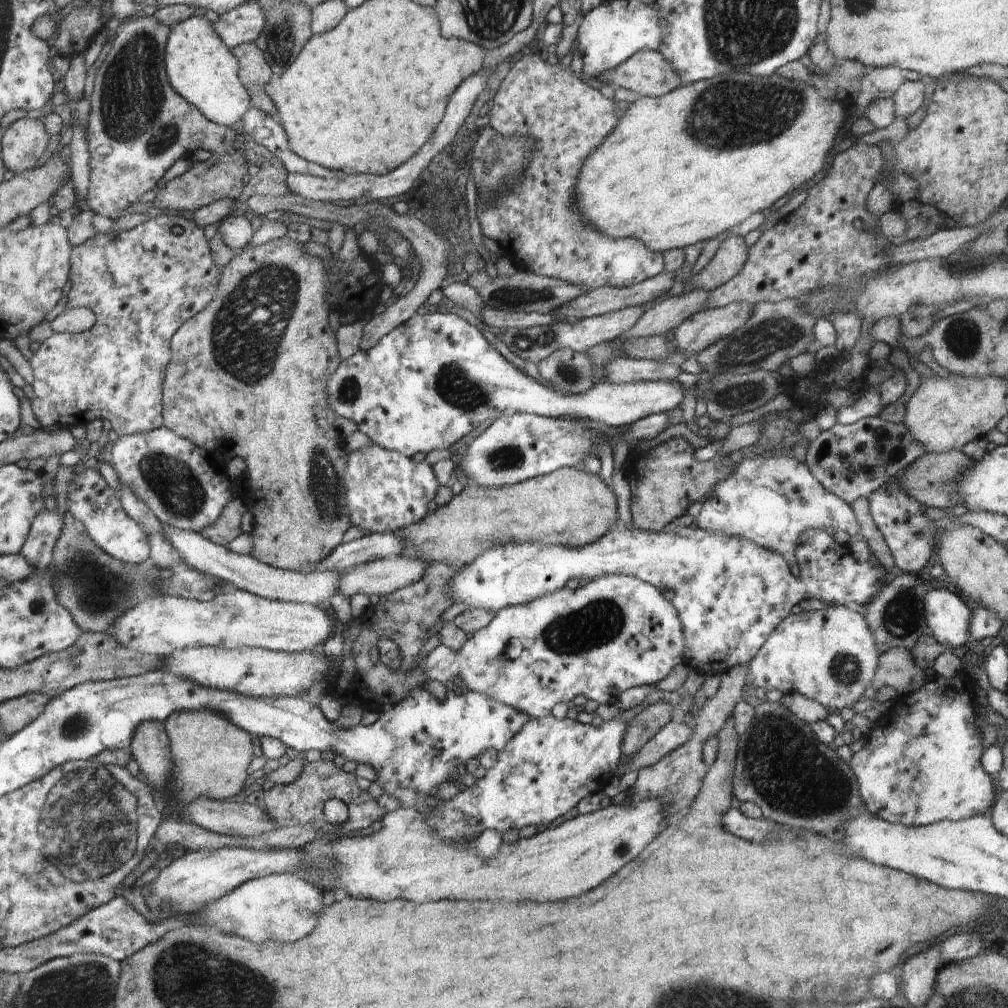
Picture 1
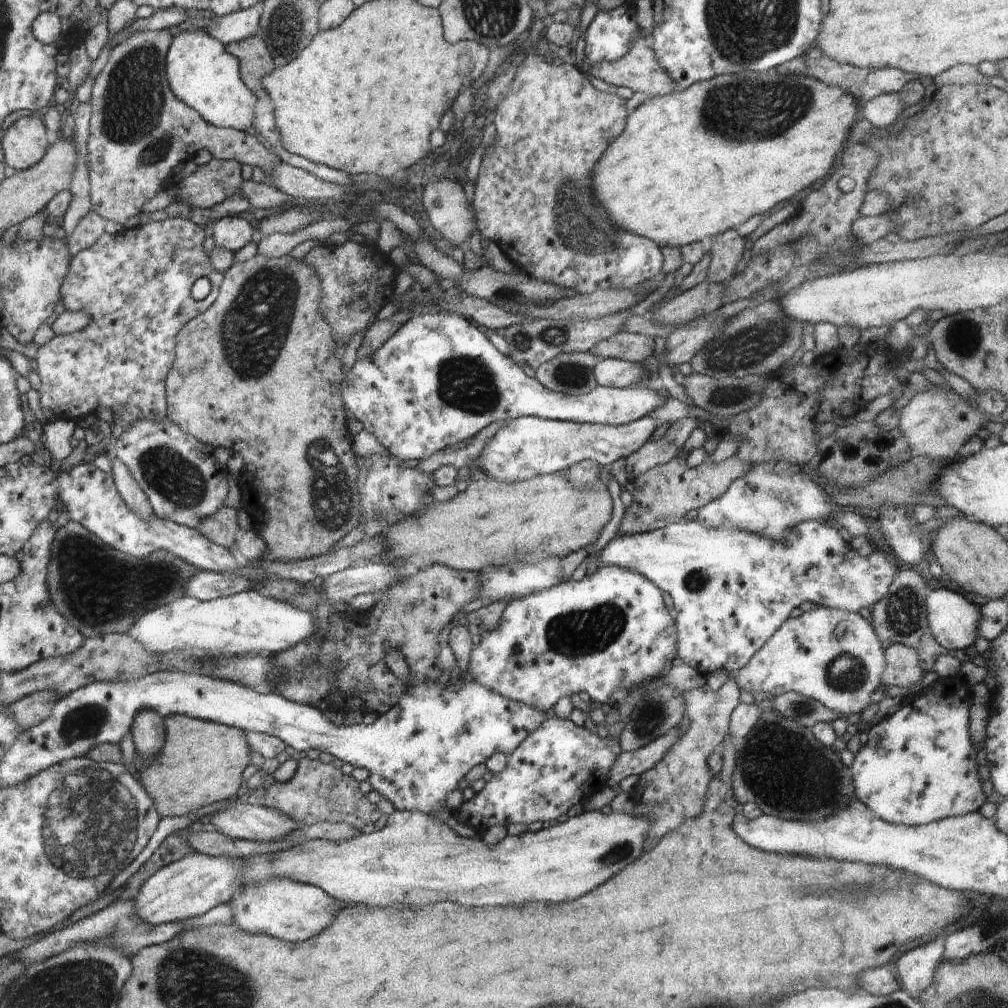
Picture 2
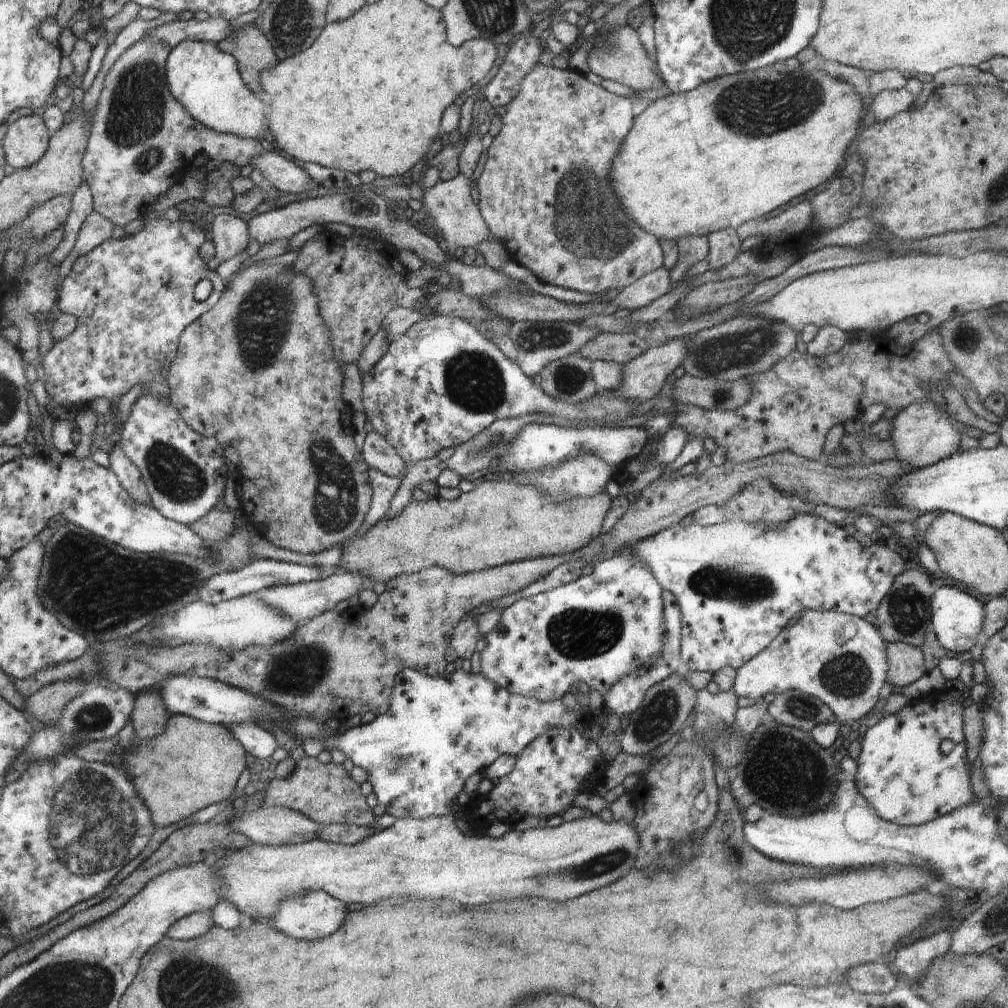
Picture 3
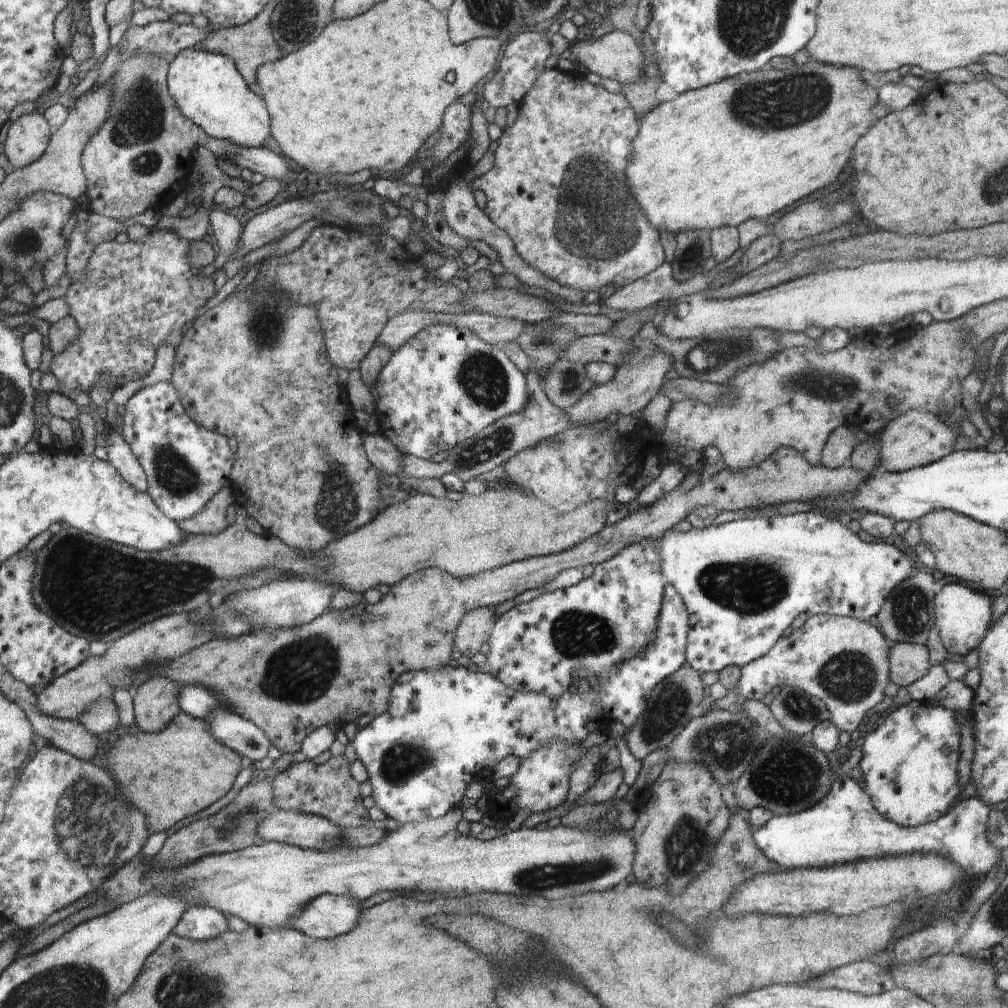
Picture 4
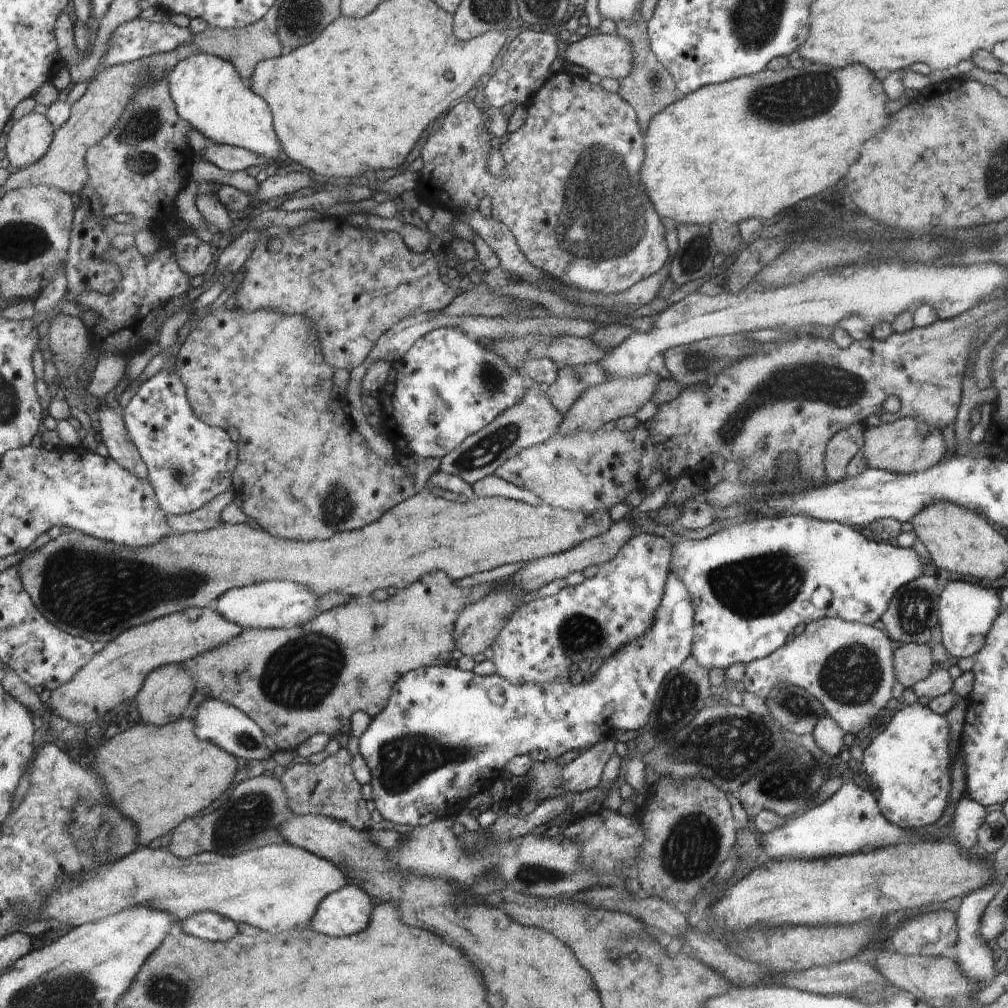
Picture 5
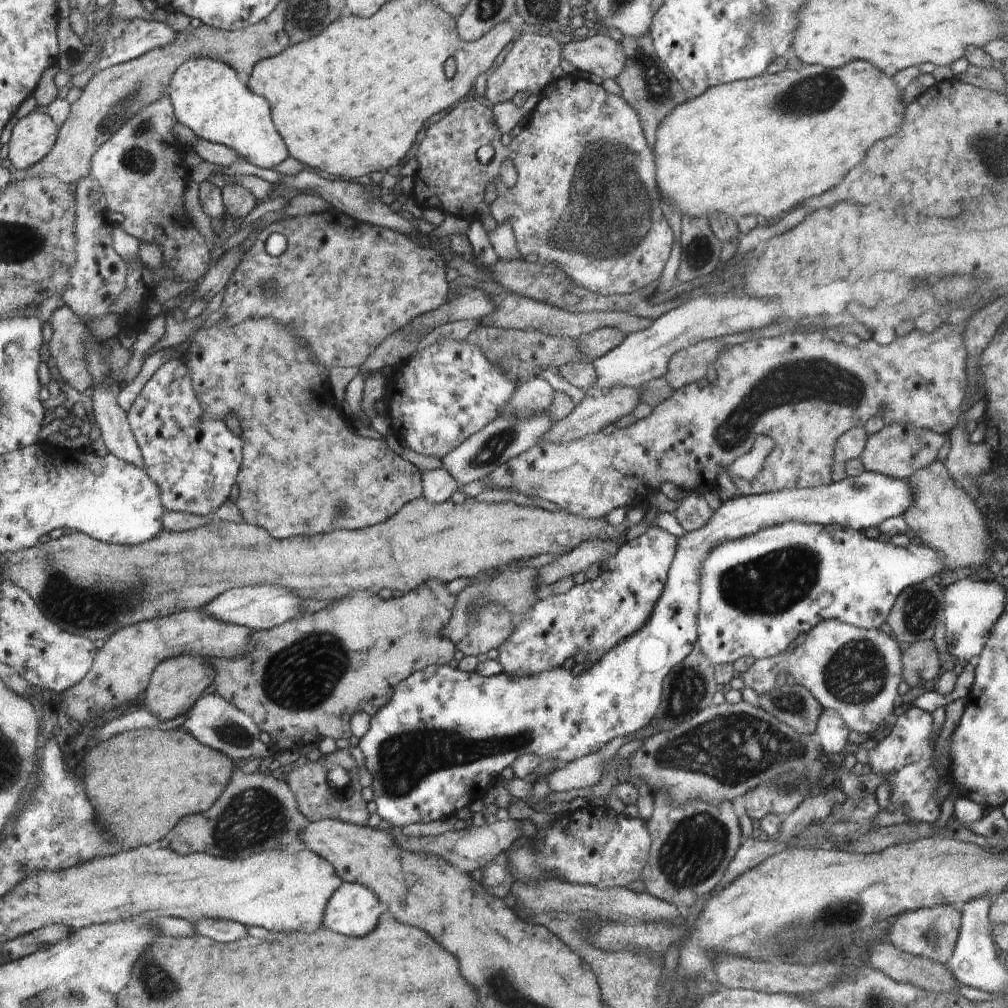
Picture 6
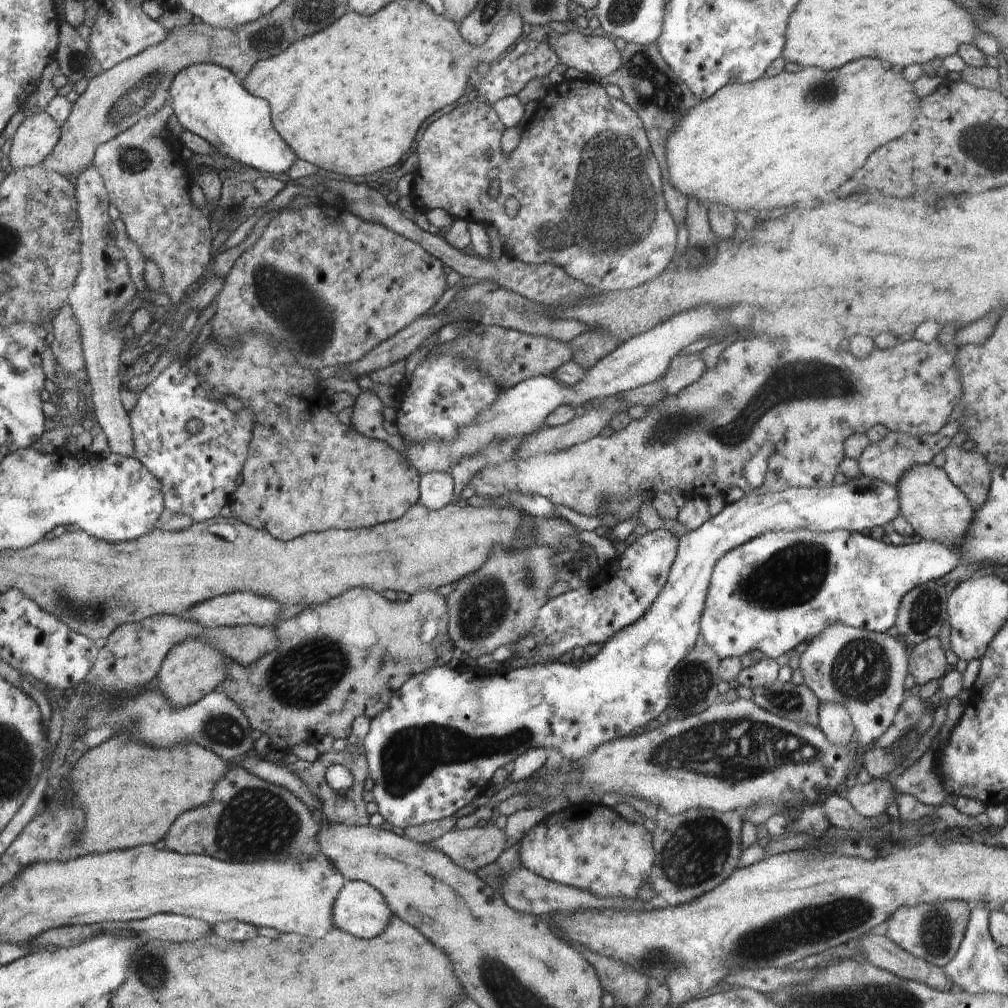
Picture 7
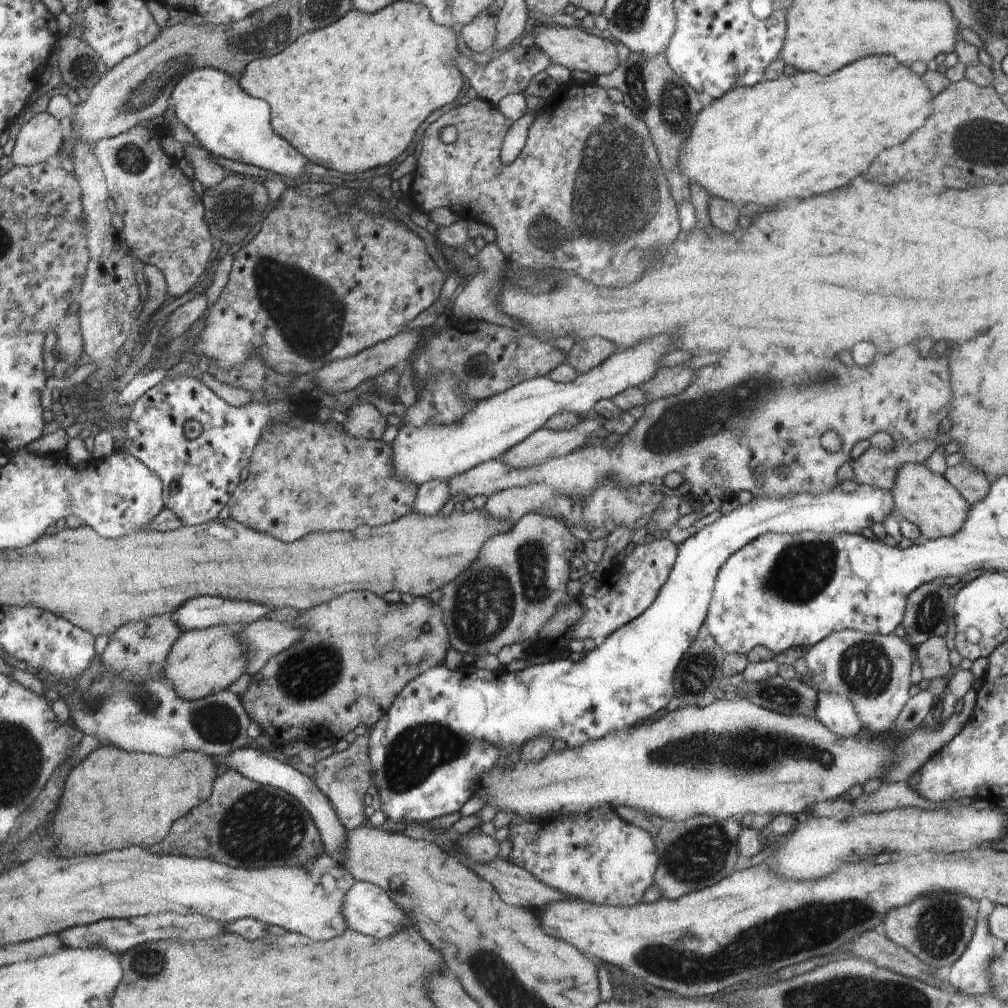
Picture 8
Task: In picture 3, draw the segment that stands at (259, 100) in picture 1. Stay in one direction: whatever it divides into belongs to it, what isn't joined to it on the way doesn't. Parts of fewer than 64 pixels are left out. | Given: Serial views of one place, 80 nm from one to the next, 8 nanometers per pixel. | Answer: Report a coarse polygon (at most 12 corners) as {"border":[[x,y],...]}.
{"border":[[259,22],[215,45],[234,55],[243,81],[262,90],[260,74],[279,58]]}

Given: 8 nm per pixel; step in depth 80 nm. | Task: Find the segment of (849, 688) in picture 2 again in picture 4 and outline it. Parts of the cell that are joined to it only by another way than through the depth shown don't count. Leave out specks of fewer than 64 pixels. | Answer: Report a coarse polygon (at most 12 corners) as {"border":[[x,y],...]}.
{"border":[[808,616],[741,668],[740,694],[776,686],[824,702],[852,734],[884,700],[886,638]]}

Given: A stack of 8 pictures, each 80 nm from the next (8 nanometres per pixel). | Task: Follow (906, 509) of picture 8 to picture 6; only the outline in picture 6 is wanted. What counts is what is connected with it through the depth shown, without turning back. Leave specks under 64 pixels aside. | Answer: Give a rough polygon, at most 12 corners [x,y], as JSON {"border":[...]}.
{"border":[[935,462],[908,480],[904,516],[945,568],[980,566],[984,516]]}

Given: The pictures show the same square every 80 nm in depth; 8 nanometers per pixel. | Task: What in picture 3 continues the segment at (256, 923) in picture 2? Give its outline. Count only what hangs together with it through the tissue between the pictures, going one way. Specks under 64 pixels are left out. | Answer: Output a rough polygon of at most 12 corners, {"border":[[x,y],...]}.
{"border":[[324,891],[280,904],[274,924],[284,934],[320,940],[338,932],[346,904]]}

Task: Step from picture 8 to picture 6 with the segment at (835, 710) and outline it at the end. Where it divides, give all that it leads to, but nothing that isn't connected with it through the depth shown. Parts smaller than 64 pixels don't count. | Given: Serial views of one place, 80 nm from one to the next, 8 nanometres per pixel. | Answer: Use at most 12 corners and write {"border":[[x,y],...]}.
{"border":[[824,709],[814,736],[824,753],[840,759],[850,732],[838,714]]}

